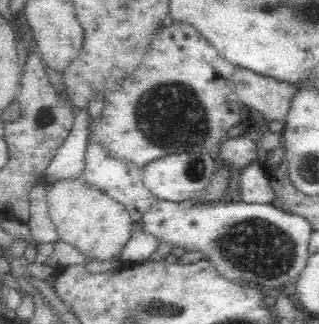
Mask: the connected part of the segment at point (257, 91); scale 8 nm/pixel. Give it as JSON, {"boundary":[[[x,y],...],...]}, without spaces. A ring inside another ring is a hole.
{"boundary":[[[235,67],[232,78],[238,101],[262,113],[268,121],[285,122],[298,87],[247,68]]]}

